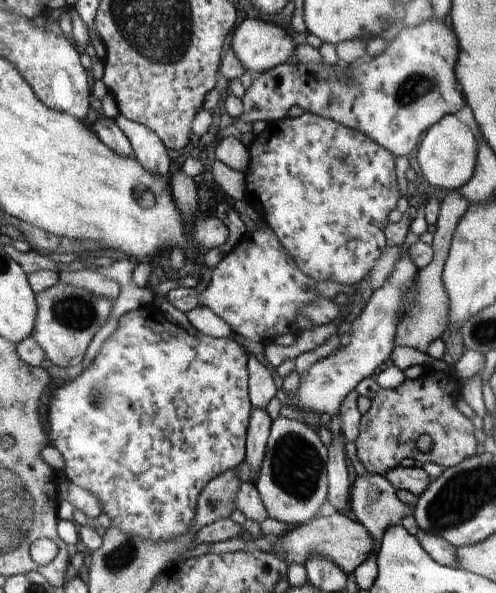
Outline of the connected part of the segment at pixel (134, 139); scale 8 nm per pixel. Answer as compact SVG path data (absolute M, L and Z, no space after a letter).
M118 114L113 122L122 130L122 133L132 146L133 158L140 162L144 170L150 174L170 176L172 160L169 159L167 149L154 130L142 124L127 120Z

